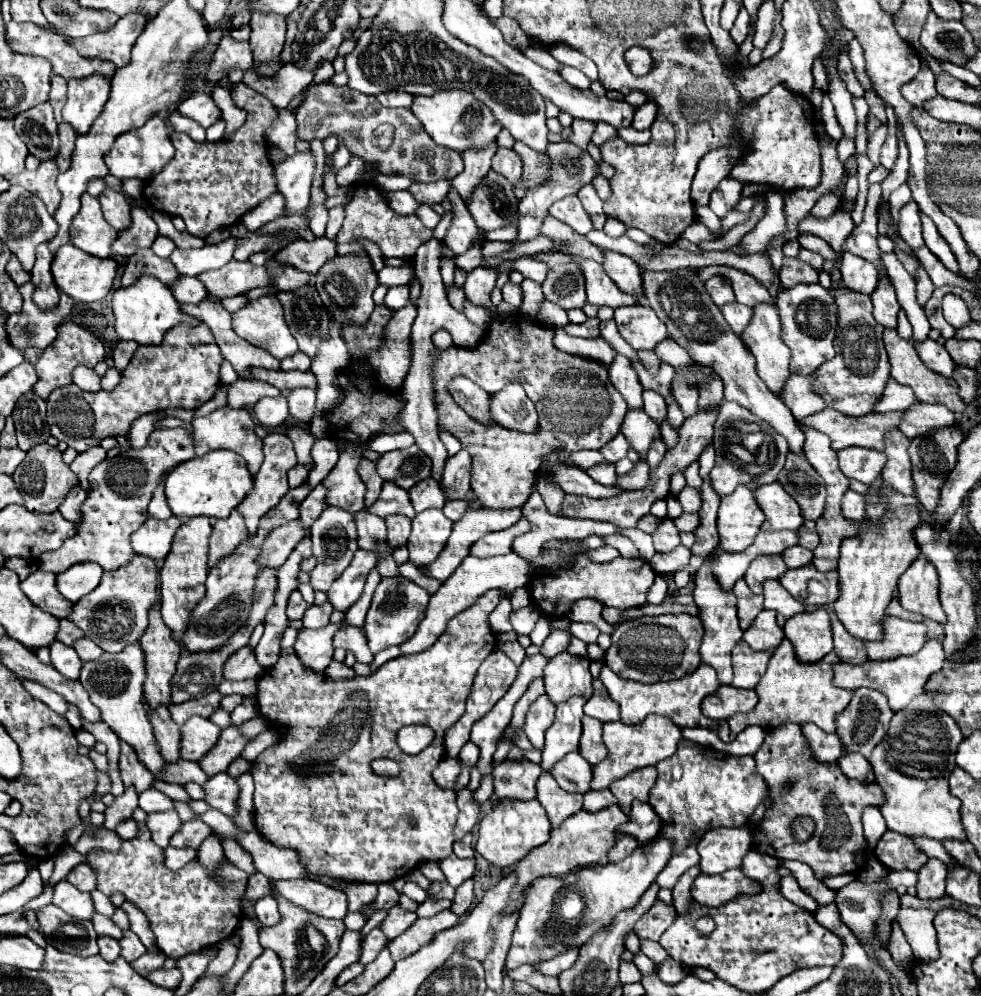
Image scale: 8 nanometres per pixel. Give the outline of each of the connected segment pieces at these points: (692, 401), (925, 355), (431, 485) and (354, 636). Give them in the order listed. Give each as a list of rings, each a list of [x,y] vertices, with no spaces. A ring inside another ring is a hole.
[[[676,378],[674,384],[672,384],[672,394],[676,396],[682,412],[684,412],[684,418],[692,416],[692,412],[698,412],[698,392],[696,388],[688,386],[682,378]]]
[[[926,338],[926,340],[922,340],[922,342],[914,342],[914,348],[916,348],[920,360],[922,360],[930,370],[934,370],[934,372],[938,372],[938,374],[942,374],[942,376],[948,376],[948,378],[952,376],[956,364],[952,362],[952,358],[948,356],[948,352],[946,352],[946,348],[944,348],[942,344],[938,344],[938,342]]]
[[[430,476],[424,478],[420,484],[412,486],[408,490],[408,496],[410,496],[410,502],[416,512],[424,512],[428,508],[444,508],[444,504],[446,504],[442,488]]]
[[[354,626],[340,628],[334,634],[334,648],[340,648],[340,646],[344,650],[352,650],[358,662],[372,664],[372,660],[374,660],[374,654],[370,652],[370,648],[366,644],[366,636],[364,636],[364,632],[360,628],[354,628]]]

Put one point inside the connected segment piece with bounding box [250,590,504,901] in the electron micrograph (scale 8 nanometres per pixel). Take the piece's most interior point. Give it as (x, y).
(313, 787)

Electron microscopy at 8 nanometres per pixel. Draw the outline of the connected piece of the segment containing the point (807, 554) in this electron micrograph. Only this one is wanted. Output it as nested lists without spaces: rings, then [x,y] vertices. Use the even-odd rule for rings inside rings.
[[[792,546],[788,548],[788,552],[782,552],[782,560],[788,568],[800,568],[812,562],[812,552],[802,546]]]

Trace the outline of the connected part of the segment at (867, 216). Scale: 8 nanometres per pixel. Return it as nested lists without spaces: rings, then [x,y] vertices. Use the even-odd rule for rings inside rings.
[[[870,184],[870,192],[868,192],[868,204],[864,210],[864,220],[862,224],[858,224],[850,238],[842,244],[842,250],[858,254],[870,262],[874,262],[874,266],[880,270],[878,264],[882,264],[880,260],[880,250],[878,250],[878,202],[880,202],[882,190],[880,184]]]

